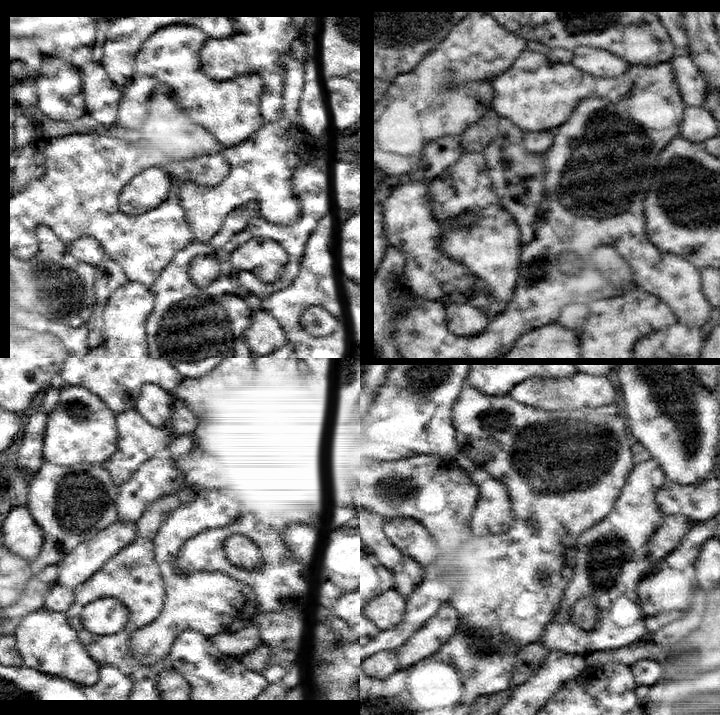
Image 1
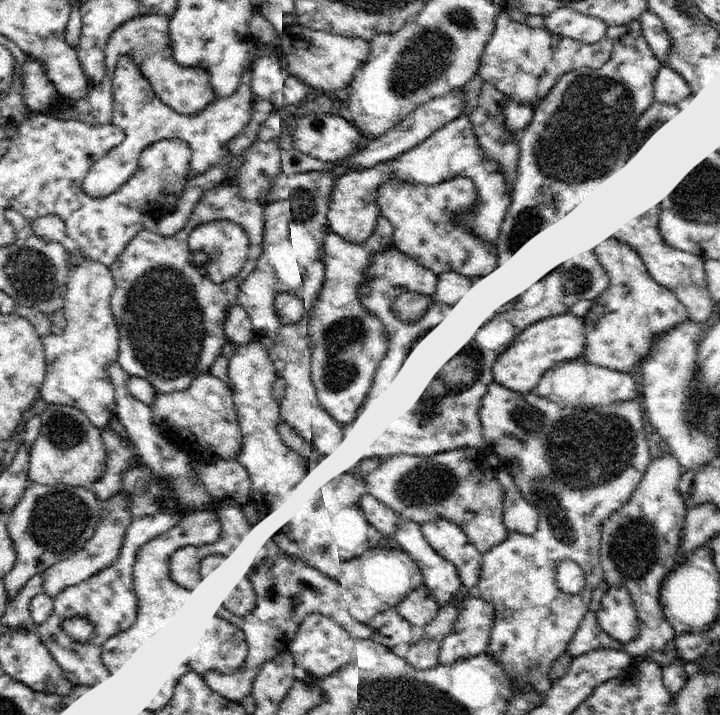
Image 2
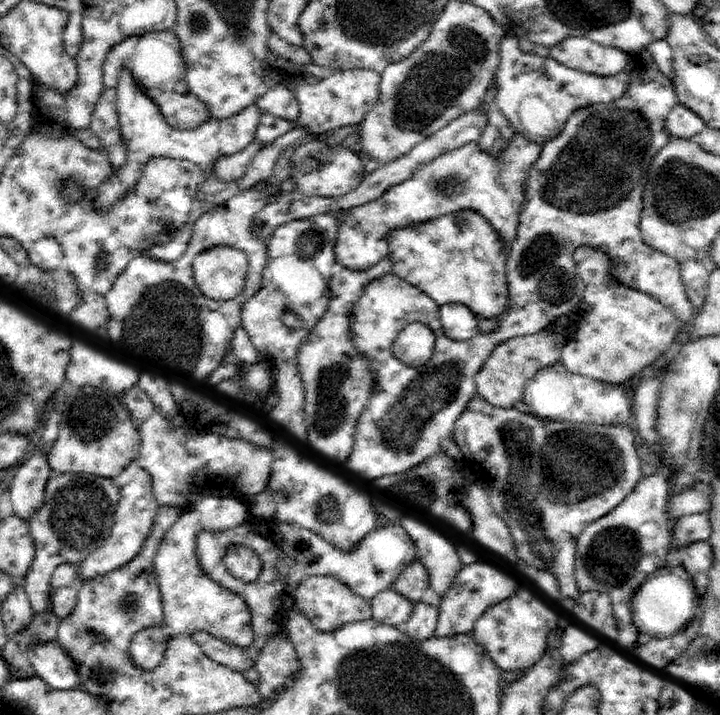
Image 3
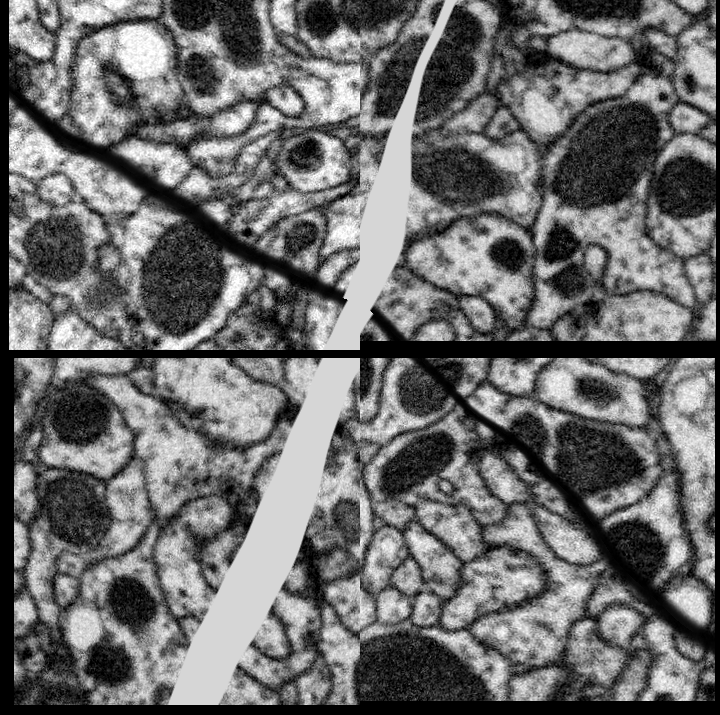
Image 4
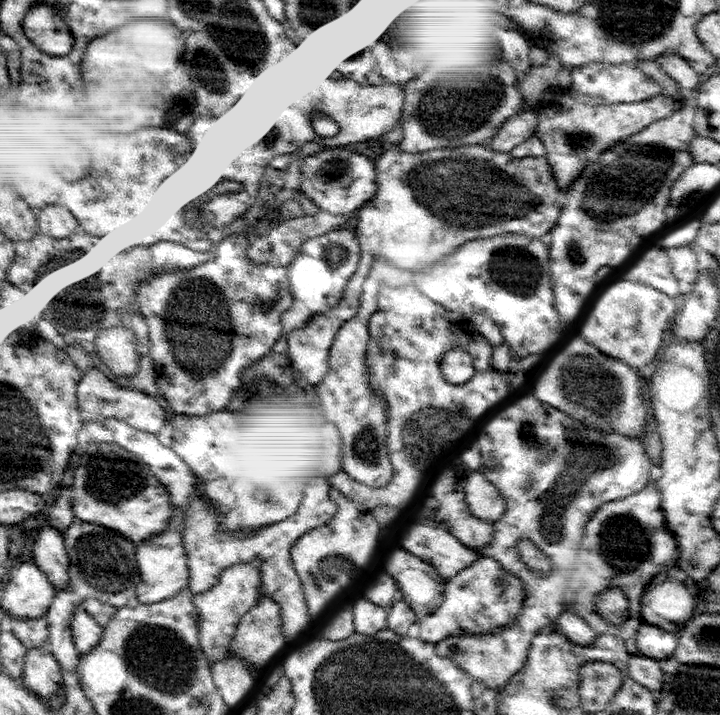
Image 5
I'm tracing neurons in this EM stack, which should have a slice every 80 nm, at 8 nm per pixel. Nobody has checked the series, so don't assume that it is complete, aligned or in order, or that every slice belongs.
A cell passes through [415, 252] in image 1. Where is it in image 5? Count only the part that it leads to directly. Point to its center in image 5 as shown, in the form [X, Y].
[508, 278]

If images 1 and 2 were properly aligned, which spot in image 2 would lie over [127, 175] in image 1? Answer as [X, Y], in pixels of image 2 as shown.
[93, 158]

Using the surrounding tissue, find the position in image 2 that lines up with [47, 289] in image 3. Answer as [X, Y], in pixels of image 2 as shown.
[48, 258]

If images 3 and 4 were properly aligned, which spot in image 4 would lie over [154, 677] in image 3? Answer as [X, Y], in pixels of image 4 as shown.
[149, 666]

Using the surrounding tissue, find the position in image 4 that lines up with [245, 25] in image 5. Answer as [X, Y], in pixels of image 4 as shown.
[248, 36]

